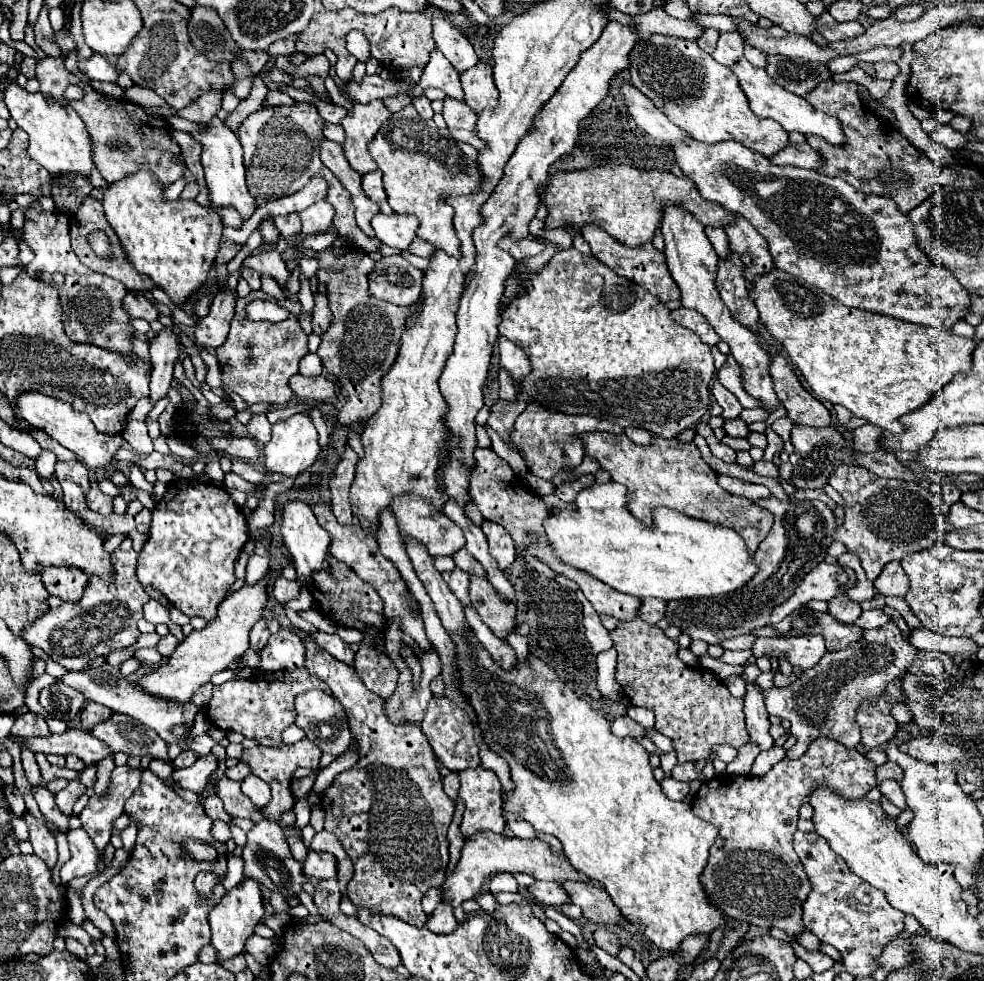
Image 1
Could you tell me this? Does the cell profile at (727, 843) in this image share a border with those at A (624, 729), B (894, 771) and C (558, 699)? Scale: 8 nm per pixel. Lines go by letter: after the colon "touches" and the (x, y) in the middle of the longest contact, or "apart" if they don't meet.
A: apart
B: touches (875, 775)
C: touches (707, 861)

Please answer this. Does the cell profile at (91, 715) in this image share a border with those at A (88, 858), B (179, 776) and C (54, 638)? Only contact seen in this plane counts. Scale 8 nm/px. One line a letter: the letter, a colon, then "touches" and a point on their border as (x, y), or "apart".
A: apart
B: apart
C: apart

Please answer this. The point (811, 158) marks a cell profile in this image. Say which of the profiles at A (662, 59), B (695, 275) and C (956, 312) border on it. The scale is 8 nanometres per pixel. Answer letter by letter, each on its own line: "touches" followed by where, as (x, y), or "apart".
A: touches (779, 151)
B: apart
C: touches (793, 166)

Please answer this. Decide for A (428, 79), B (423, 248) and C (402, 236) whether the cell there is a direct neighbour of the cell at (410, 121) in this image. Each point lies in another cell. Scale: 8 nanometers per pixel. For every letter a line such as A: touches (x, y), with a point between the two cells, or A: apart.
A: apart
B: touches (427, 242)
C: touches (413, 216)

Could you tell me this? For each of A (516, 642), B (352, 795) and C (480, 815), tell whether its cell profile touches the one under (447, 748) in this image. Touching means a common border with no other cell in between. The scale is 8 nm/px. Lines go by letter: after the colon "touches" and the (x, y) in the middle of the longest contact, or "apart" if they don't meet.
A: apart
B: touches (429, 744)
C: touches (468, 768)

